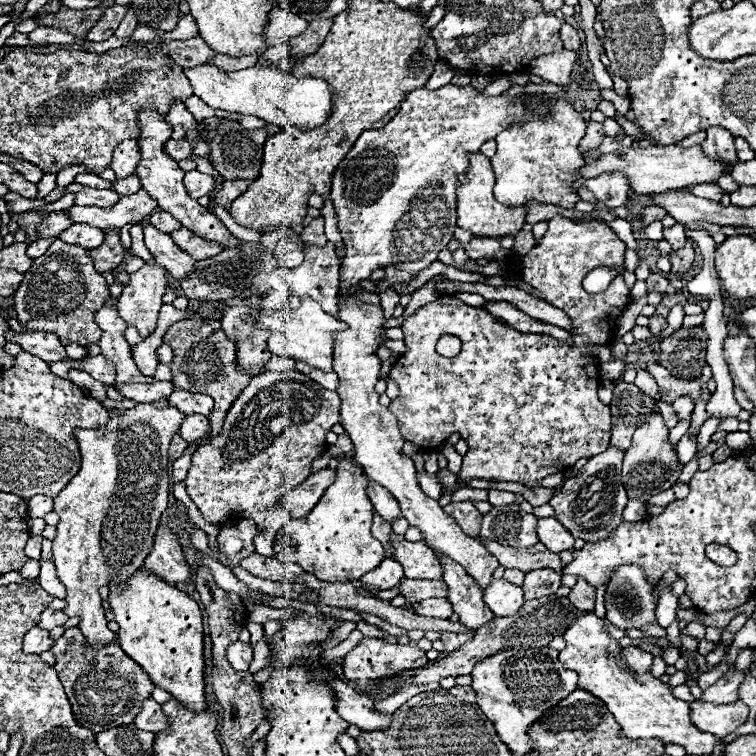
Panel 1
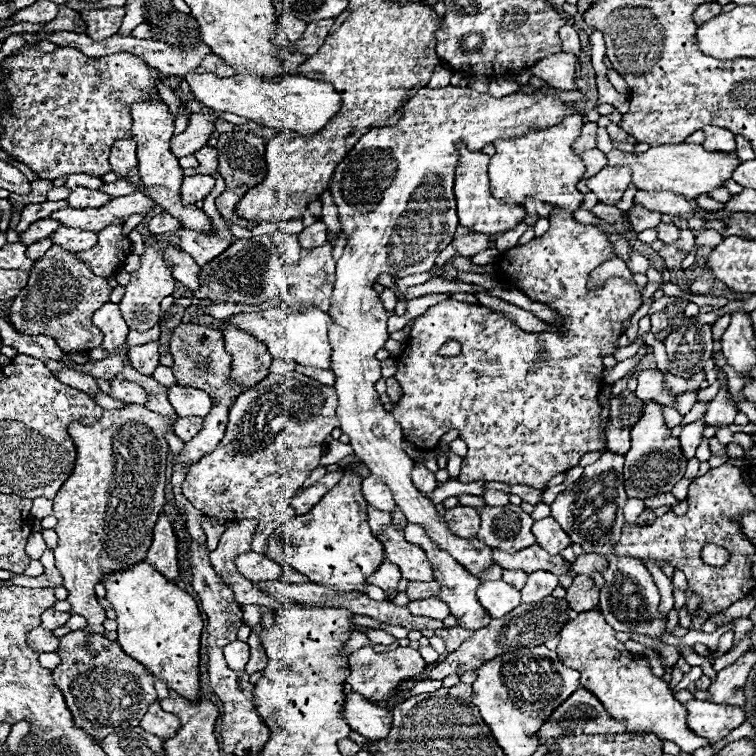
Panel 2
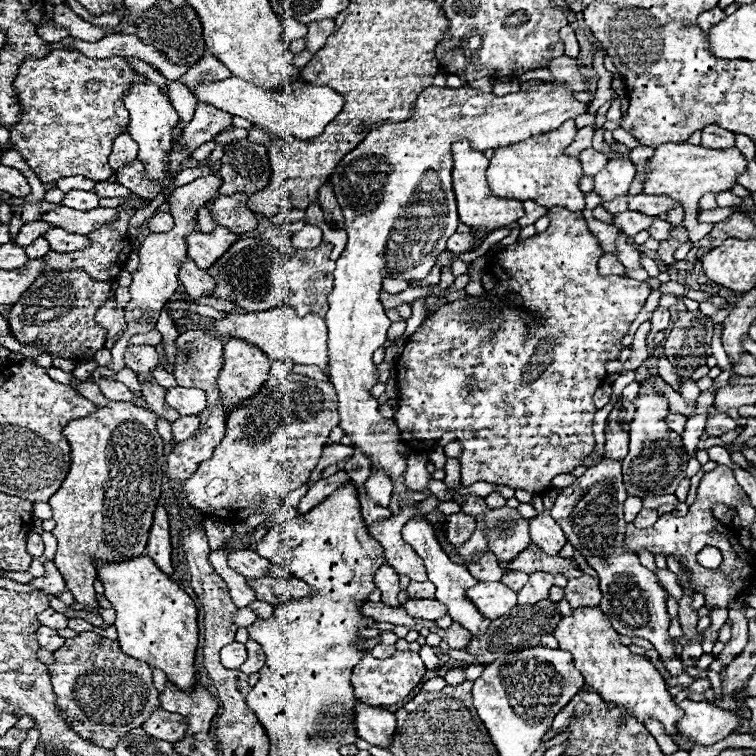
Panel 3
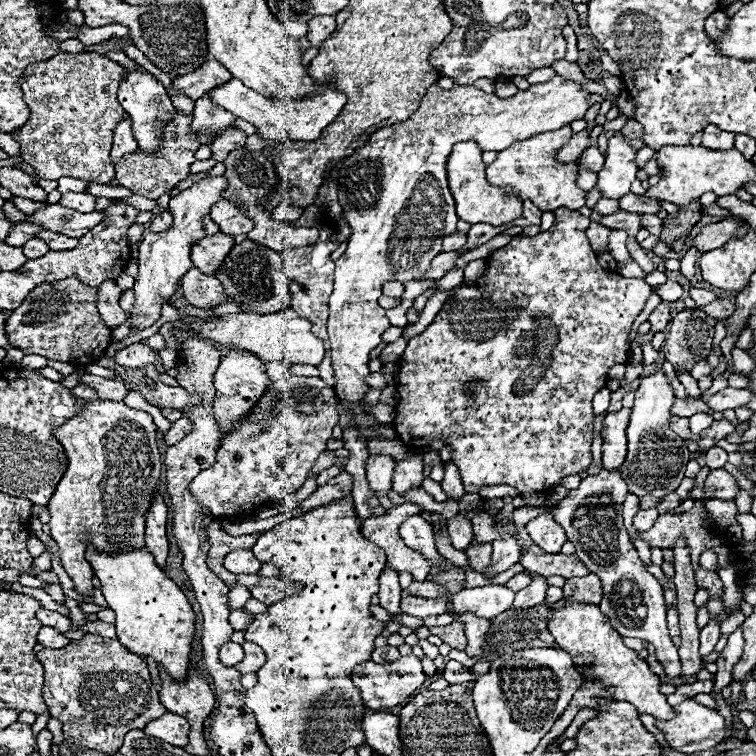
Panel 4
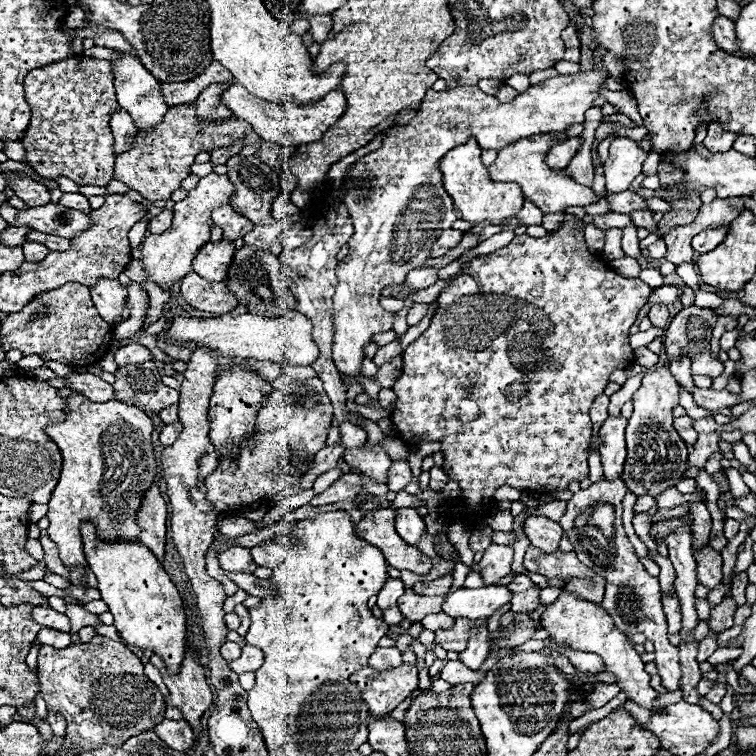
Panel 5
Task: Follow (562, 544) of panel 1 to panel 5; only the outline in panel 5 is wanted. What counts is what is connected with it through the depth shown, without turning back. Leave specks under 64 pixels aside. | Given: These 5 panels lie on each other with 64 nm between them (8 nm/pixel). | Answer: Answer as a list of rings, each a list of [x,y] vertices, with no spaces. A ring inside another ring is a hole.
[[[530,516],[524,522],[524,532],[532,546],[540,548],[542,552],[556,552],[560,538],[564,534],[558,522],[552,522],[544,516]]]

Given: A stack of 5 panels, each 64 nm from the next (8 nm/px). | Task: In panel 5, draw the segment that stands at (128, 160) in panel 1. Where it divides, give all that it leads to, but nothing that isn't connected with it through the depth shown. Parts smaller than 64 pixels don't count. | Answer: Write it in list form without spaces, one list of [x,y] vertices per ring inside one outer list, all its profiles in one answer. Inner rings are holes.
[[[116,110],[112,112],[112,118],[110,118],[110,128],[112,128],[112,134],[114,134],[114,152],[124,152],[124,148],[128,148],[128,144],[132,144],[132,136],[138,132],[138,128],[134,126],[134,120],[132,116],[126,112],[126,110]]]

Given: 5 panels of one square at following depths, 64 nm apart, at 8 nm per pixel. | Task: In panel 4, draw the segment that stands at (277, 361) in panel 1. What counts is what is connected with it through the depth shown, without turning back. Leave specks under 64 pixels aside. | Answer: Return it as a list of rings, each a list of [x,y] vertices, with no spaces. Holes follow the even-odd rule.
[[[266,362],[264,366],[266,366],[266,374],[268,374],[268,378],[272,382],[276,382],[278,378],[282,378],[288,372],[288,368],[290,368],[288,364],[280,364],[280,362]]]

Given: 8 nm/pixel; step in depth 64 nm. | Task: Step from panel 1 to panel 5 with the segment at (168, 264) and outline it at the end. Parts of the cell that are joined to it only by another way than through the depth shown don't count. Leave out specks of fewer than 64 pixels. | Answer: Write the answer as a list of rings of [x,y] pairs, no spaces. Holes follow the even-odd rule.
[[[190,272],[182,280],[180,292],[190,306],[204,312],[230,314],[238,306],[238,298],[224,284],[204,280],[196,272]]]

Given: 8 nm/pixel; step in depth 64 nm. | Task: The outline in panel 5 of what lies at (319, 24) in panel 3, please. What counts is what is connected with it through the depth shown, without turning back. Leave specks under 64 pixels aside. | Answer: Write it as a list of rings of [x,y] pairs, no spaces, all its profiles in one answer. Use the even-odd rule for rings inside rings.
[[[312,16],[308,18],[310,20],[310,34],[314,36],[314,42],[324,42],[330,28],[332,28],[332,16]]]

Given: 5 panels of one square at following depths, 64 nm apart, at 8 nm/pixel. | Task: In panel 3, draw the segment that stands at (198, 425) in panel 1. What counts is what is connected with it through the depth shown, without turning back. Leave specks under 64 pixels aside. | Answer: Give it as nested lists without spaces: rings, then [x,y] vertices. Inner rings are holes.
[[[180,416],[180,420],[172,422],[172,440],[180,442],[192,436],[198,428],[198,418],[196,416]]]

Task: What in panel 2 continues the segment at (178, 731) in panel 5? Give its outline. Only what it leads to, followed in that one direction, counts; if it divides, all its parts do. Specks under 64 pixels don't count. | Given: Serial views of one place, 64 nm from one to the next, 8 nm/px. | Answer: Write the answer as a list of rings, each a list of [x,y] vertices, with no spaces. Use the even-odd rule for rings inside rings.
[[[156,702],[156,704],[150,704],[148,714],[140,720],[140,728],[144,728],[146,732],[152,732],[154,736],[160,736],[162,740],[168,740],[170,736],[178,734],[180,720],[178,720],[178,716],[164,712],[160,708],[160,704]]]

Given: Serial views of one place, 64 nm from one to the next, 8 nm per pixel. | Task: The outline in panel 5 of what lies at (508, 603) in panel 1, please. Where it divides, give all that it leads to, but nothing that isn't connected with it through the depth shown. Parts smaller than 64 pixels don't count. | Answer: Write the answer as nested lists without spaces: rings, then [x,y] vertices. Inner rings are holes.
[[[484,586],[484,588],[460,588],[444,596],[442,612],[452,618],[488,618],[502,604],[508,604],[512,592],[506,586]]]

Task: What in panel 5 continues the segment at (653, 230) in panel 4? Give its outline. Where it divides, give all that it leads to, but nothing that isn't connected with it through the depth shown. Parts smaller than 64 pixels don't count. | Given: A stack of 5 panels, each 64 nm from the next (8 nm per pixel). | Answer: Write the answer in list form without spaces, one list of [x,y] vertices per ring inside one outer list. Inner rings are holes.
[[[634,210],[634,212],[630,212],[630,218],[632,218],[632,222],[638,228],[652,228],[652,226],[656,226],[656,222],[652,220],[652,212],[648,212],[648,210]]]

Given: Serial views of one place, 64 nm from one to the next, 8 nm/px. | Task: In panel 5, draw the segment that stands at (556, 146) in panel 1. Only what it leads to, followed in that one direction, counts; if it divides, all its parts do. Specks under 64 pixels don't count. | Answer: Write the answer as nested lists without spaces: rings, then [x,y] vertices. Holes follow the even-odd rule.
[[[556,132],[534,134],[534,136],[518,140],[516,144],[508,144],[506,148],[502,148],[498,152],[498,158],[494,160],[494,164],[488,166],[490,178],[494,182],[516,182],[516,184],[520,184],[524,198],[532,200],[544,214],[564,212],[568,206],[586,206],[586,204],[598,202],[598,196],[594,194],[592,188],[580,186],[572,178],[564,176],[564,170],[550,170],[544,164],[544,152],[548,152],[548,148],[552,148],[556,144],[558,144]]]

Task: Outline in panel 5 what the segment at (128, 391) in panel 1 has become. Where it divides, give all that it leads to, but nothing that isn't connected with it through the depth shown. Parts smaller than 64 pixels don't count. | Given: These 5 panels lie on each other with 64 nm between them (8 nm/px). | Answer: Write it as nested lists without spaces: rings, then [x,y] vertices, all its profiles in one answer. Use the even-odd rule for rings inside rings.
[[[72,372],[64,380],[68,384],[66,388],[70,388],[70,390],[82,394],[82,396],[86,396],[90,402],[98,402],[100,404],[100,402],[108,402],[108,400],[114,398],[112,384],[104,382],[96,374],[88,374],[88,372],[86,374],[76,374],[76,372]]]

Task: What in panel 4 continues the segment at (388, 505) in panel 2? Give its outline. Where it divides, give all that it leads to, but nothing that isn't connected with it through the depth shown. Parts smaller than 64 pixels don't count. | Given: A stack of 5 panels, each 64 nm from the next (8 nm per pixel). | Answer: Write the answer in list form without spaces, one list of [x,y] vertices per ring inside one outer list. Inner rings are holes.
[[[370,454],[366,460],[366,476],[370,482],[370,488],[374,492],[390,492],[390,482],[392,482],[392,472],[394,472],[394,460],[386,454]]]

